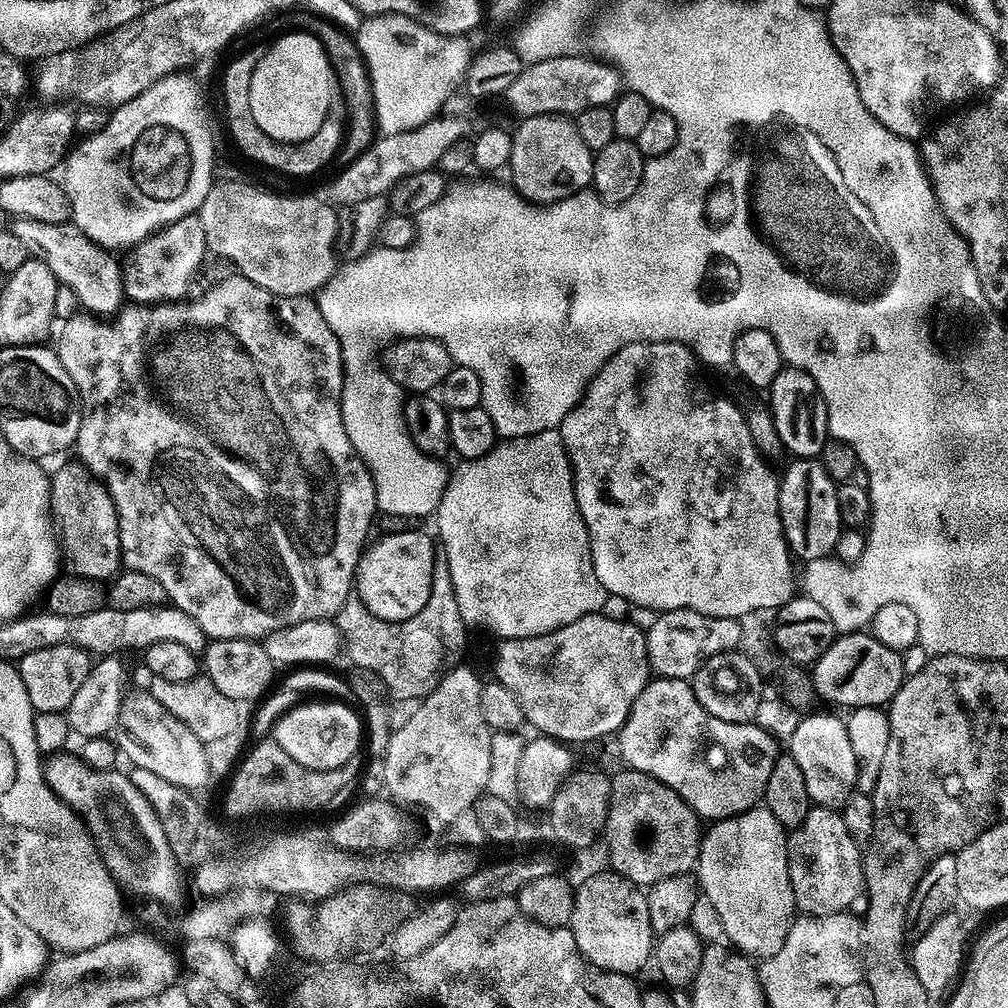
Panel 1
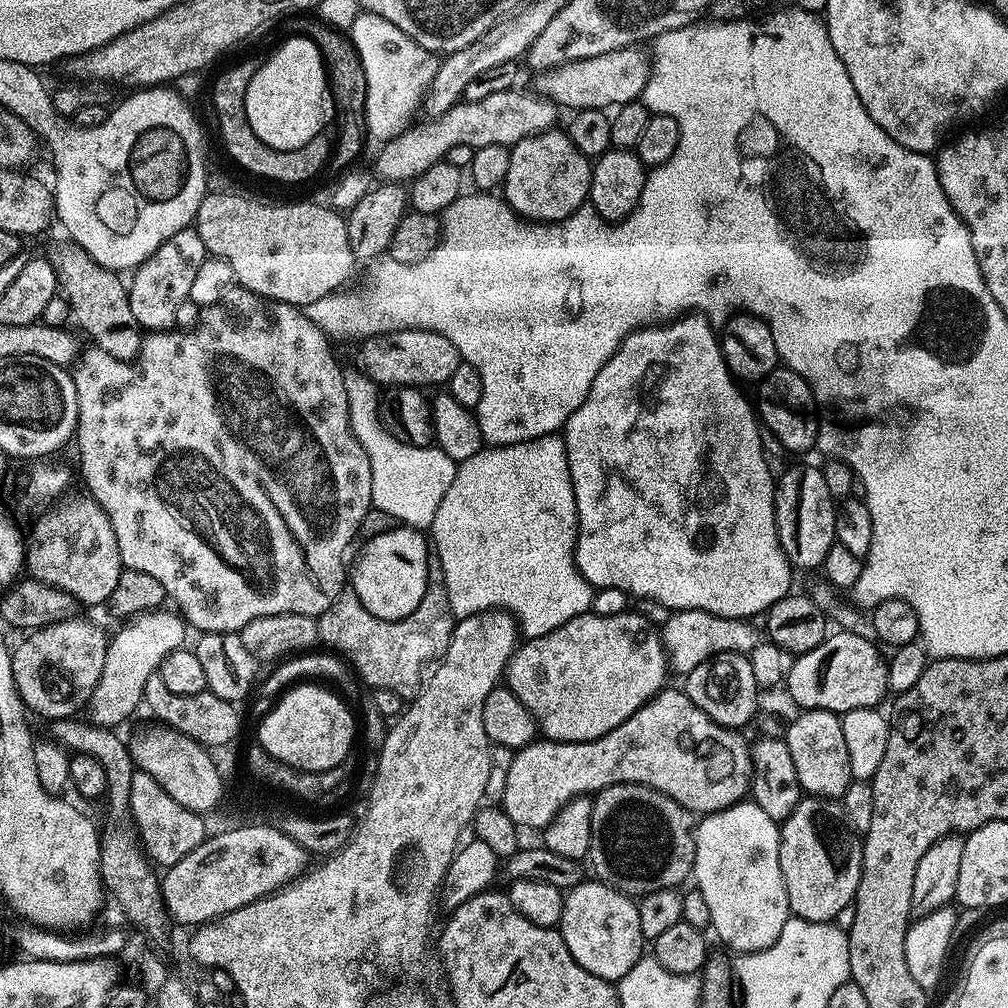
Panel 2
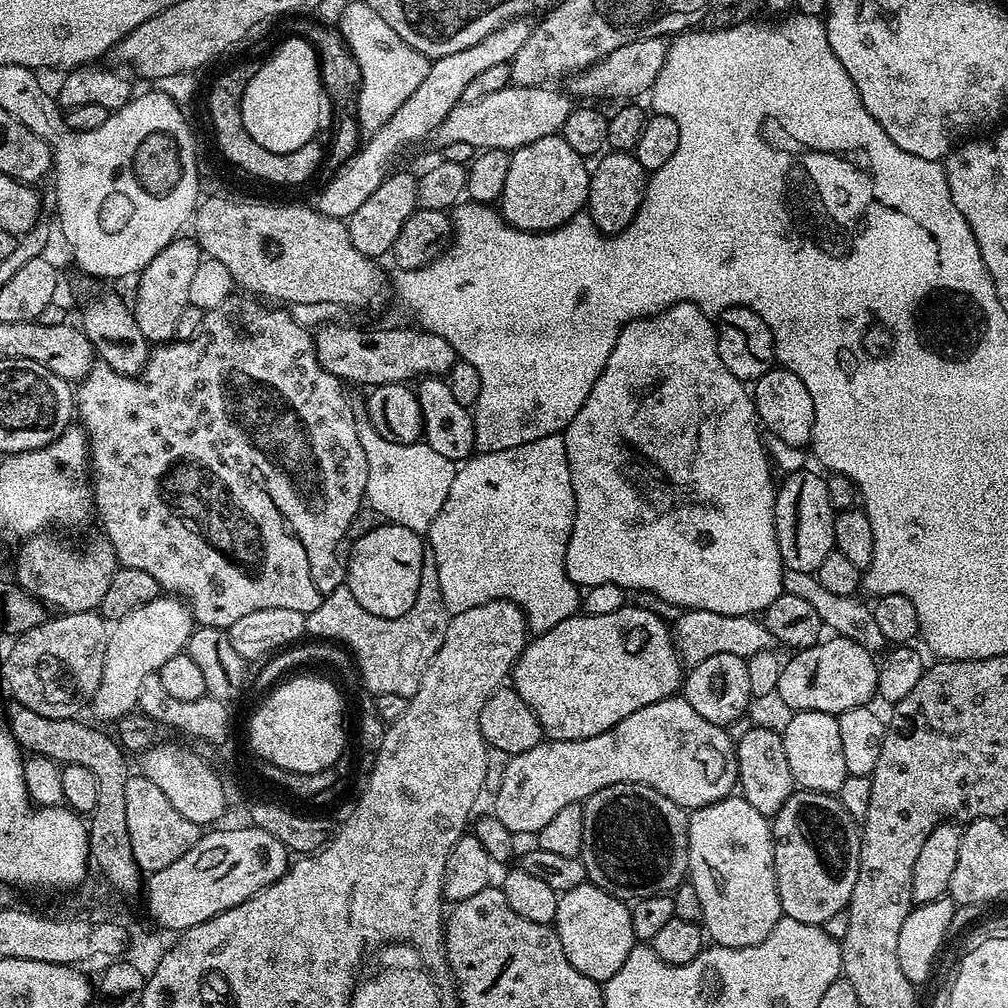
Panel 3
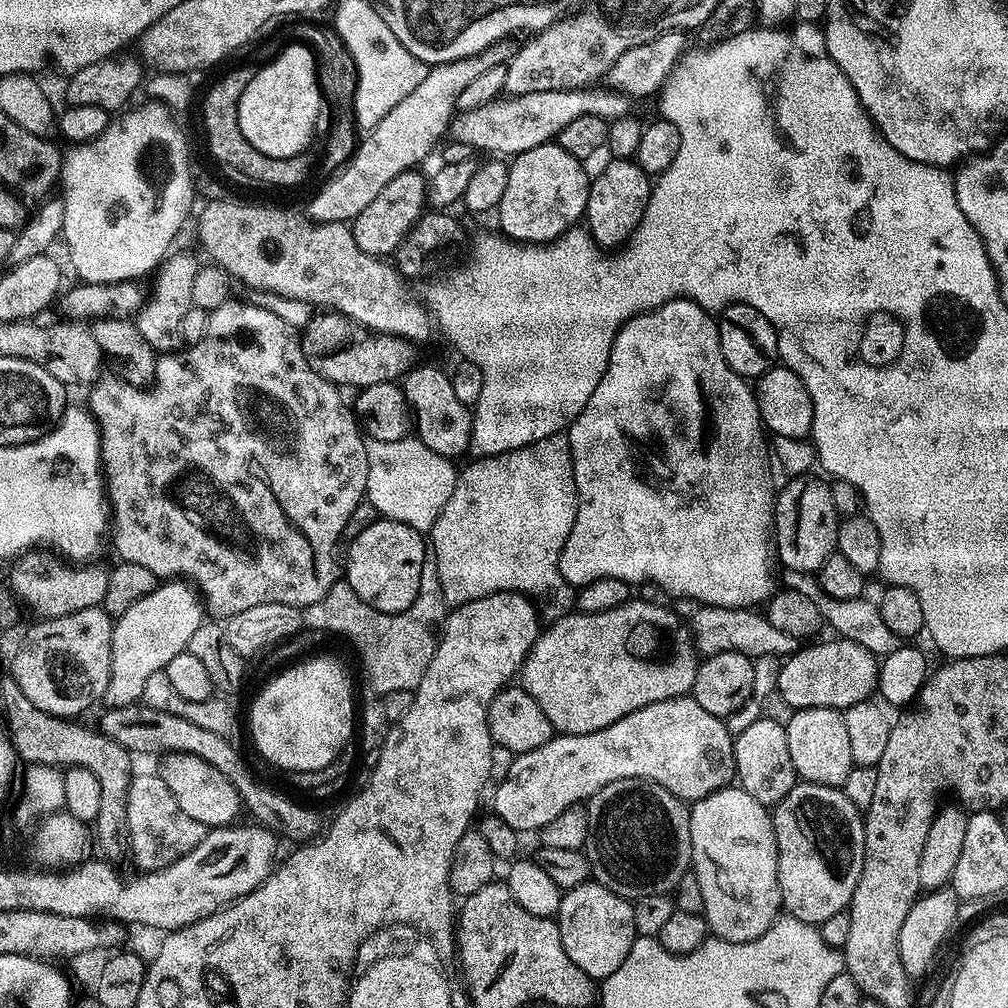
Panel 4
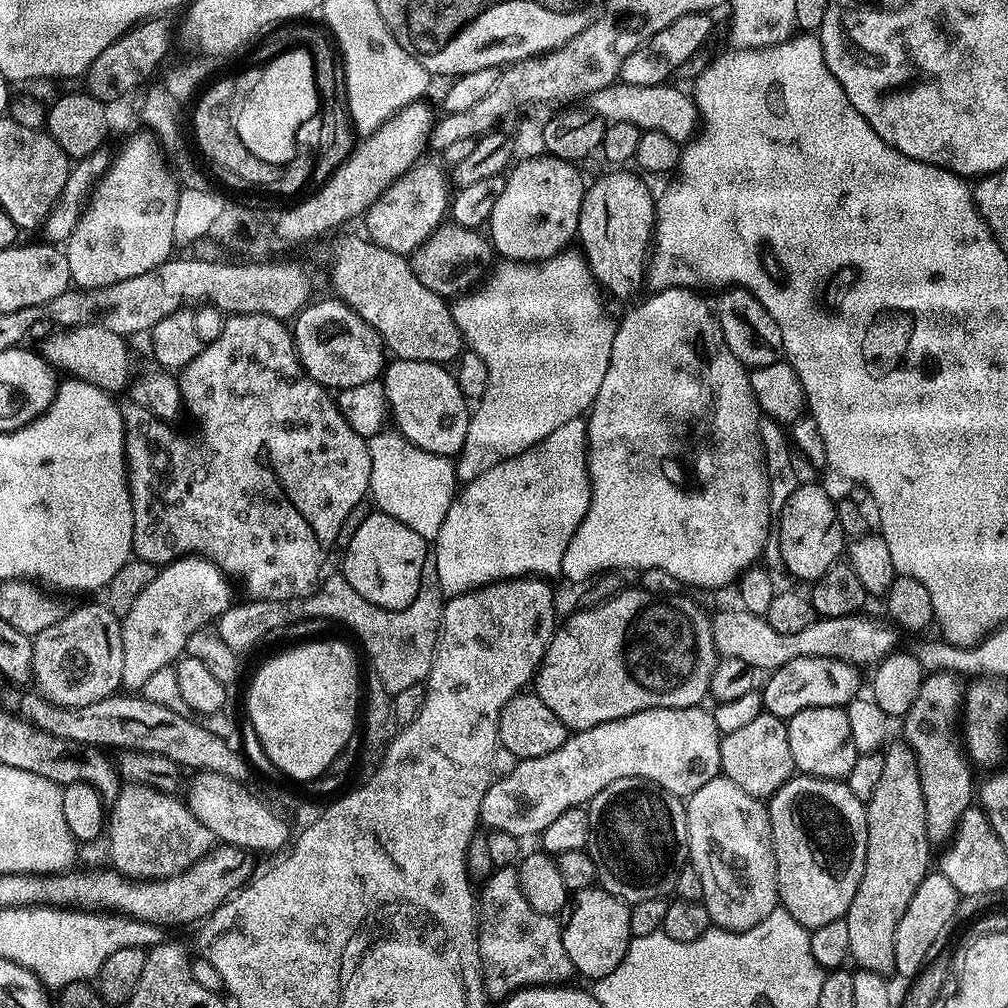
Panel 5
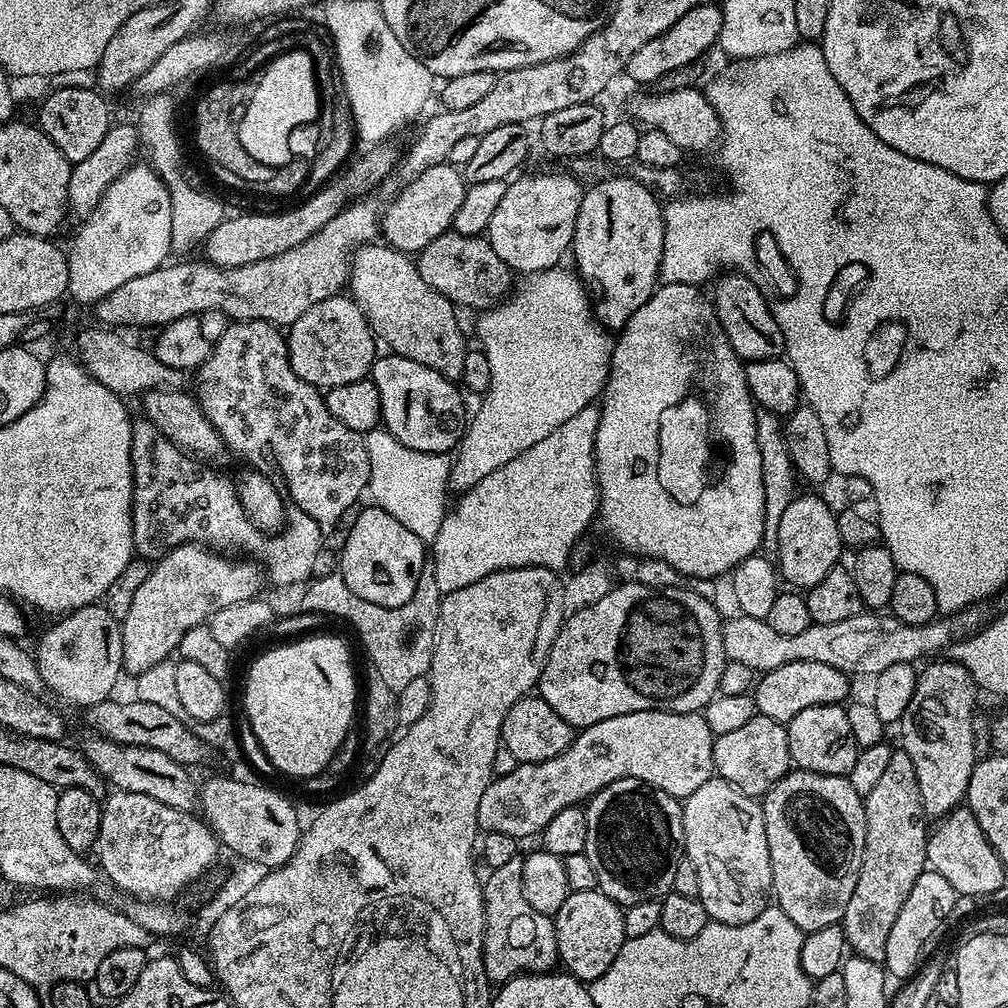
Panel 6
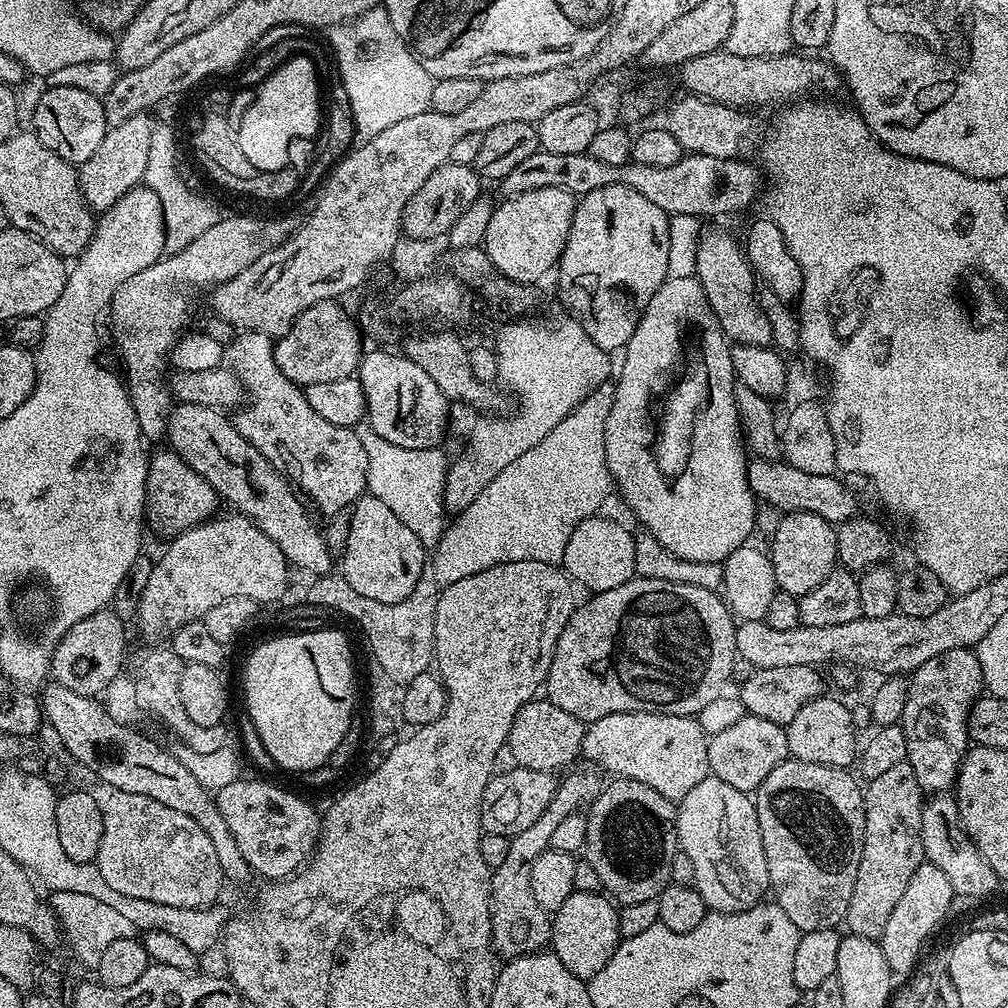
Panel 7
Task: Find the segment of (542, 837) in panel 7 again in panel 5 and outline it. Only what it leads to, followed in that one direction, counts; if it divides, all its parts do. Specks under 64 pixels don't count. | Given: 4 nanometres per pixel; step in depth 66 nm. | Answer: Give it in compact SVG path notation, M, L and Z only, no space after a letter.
M515 867L511 868L496 868L495 871L483 881L482 887L478 892L478 927L474 933L476 944L480 947L480 956L478 955L478 967L482 973L484 980L484 990L487 993L489 1001L497 1002L503 1001L505 998L512 995L513 992L520 991L521 988L531 988L533 986L560 986L574 976L574 969L570 958L566 954L566 946L562 946L562 934L560 929L562 927L561 921L555 916L547 916L546 914L538 914L538 910L534 910L534 906L530 906L530 902L526 902L526 898L520 889L520 873Z

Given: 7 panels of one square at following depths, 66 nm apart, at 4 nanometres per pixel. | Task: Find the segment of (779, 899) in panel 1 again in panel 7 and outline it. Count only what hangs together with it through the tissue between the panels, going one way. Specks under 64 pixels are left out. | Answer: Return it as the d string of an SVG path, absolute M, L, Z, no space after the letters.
M710 774L705 780L698 782L698 786L690 790L690 794L679 800L676 820L679 851L684 852L690 862L694 862L694 887L702 894L711 911L741 912L765 899L769 891L766 850L762 850L762 830L758 830L758 814L749 793L734 790L734 786L726 786L726 782Z

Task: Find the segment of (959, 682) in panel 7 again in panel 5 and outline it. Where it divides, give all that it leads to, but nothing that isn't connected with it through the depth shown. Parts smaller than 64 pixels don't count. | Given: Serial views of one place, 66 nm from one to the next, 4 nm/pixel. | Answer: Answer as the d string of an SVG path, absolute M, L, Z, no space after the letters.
M951 672L925 675L913 705L902 720L903 739L916 754L922 798L926 806L926 834L928 843L932 846L947 845L956 834L962 814L974 804L973 769L958 741L957 723L956 726L954 724L962 708L962 684L959 682L961 683Z

